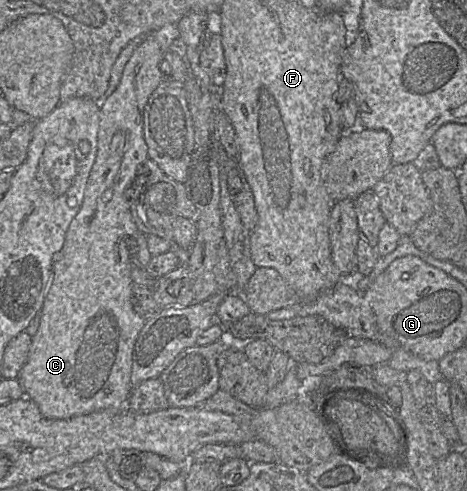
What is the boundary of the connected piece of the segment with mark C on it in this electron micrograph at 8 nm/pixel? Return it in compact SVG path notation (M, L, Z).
M153 32L145 34L126 63L116 89L100 107L97 153L82 205L68 227L61 251L53 261L39 327L32 337L27 361L17 377L24 397L35 402L42 416L48 419L68 419L105 409L120 410L125 408L132 392L132 355L146 320L135 312L131 302L134 284L128 248L130 237L139 231L124 192L138 166L148 158L148 146L143 135L144 109L150 95L166 78L162 71L163 57L164 51Z

